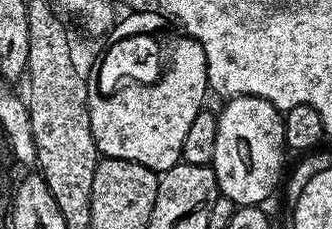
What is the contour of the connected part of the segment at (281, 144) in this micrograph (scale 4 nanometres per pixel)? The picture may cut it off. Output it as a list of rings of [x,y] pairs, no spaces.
[[[235,95],[217,115],[219,134],[215,137],[215,157],[211,164],[217,178],[217,190],[224,198],[238,207],[255,207],[264,204],[264,199],[282,182],[281,166],[285,163],[287,148],[283,137],[283,115],[271,101],[254,95]]]

